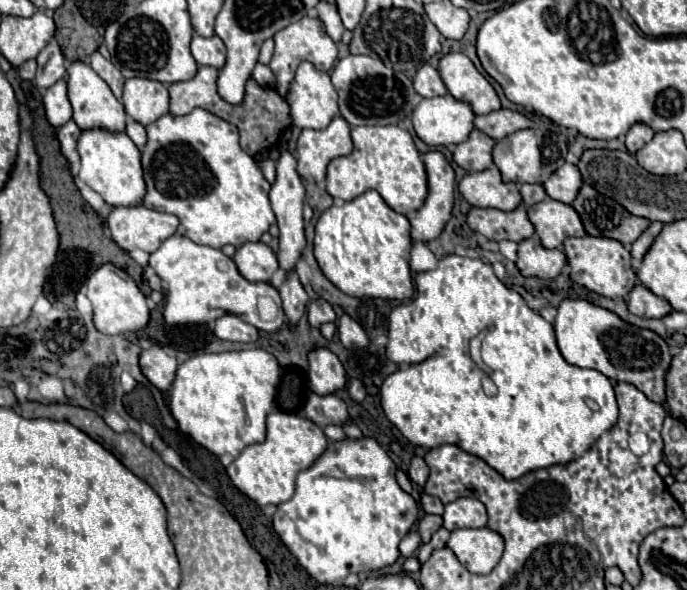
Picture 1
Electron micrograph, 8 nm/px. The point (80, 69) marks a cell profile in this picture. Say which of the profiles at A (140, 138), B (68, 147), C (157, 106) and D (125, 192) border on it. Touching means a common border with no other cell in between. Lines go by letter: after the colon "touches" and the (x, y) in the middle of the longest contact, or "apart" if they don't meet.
A: touches (125, 123)
B: touches (77, 124)
C: touches (124, 107)
D: touches (103, 130)

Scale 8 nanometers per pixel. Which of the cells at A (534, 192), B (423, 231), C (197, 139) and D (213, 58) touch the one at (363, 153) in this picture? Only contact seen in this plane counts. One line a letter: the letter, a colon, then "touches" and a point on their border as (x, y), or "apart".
A: apart
B: touches (427, 182)
C: apart
D: apart

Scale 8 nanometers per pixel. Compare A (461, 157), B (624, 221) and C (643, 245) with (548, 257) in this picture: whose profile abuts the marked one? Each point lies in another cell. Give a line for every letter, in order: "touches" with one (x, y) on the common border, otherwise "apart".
A: apart
B: apart
C: apart

